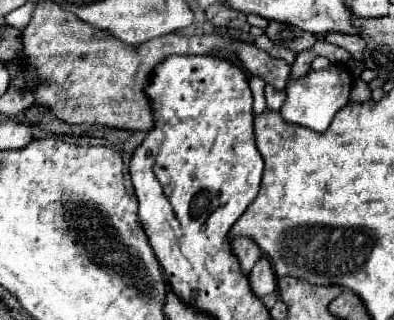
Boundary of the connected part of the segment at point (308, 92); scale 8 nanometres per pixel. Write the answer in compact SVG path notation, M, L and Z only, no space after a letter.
M331 65L329 69L323 69L323 71L311 71L301 81L287 83L287 99L279 113L289 123L303 125L303 127L323 133L329 127L329 123L333 121L335 113L349 103L351 83L353 83L353 79L339 65Z

